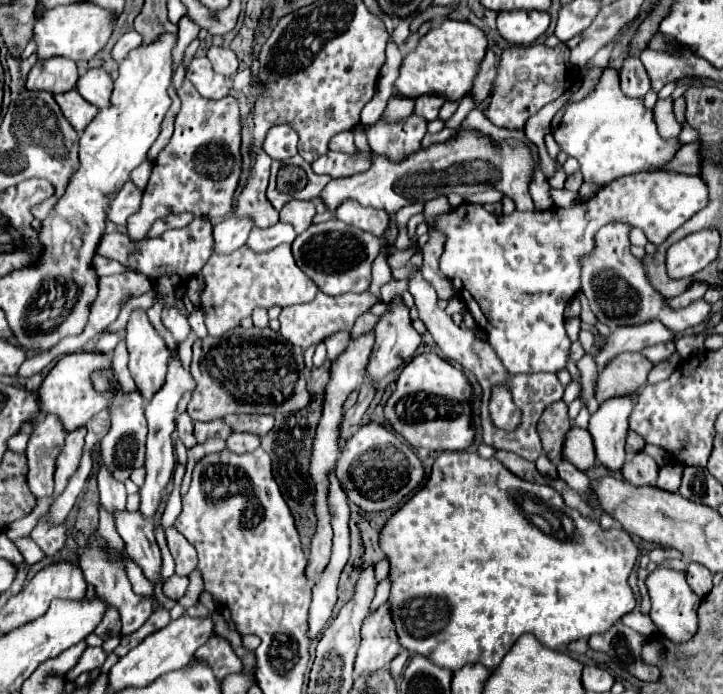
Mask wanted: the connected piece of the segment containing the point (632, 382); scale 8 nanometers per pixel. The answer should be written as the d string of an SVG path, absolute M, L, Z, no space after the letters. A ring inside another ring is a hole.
M624 352L604 366L596 382L596 400L604 402L616 394L636 392L646 384L652 364L640 352Z

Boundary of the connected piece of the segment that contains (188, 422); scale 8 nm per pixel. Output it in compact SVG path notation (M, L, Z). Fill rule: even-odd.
M180 414L178 416L178 436L184 442L186 448L192 448L196 444L194 432L192 432L192 418L188 414Z

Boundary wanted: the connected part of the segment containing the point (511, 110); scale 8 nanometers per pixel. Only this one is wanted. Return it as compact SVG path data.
M540 42L532 44L512 44L502 50L496 62L496 80L488 98L488 106L482 110L484 116L500 128L524 130L530 116L534 116L542 106L556 100L574 84L574 66L568 60L570 50L566 44L556 48L546 48Z

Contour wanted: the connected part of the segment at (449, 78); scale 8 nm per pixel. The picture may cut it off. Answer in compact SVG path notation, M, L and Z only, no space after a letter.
M444 20L440 26L424 34L414 52L410 52L400 64L400 76L396 90L406 98L418 98L424 94L436 94L446 100L460 100L472 88L472 80L486 54L488 40L480 28L470 22Z

